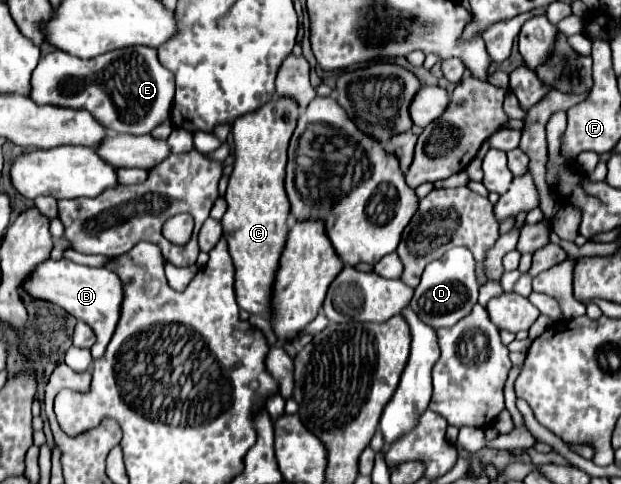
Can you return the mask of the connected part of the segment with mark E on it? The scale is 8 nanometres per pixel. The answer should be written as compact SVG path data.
M126 47L94 59L80 59L52 51L40 59L32 73L28 97L38 105L86 109L102 127L114 133L144 135L170 117L174 101L174 75L160 65L156 49Z

